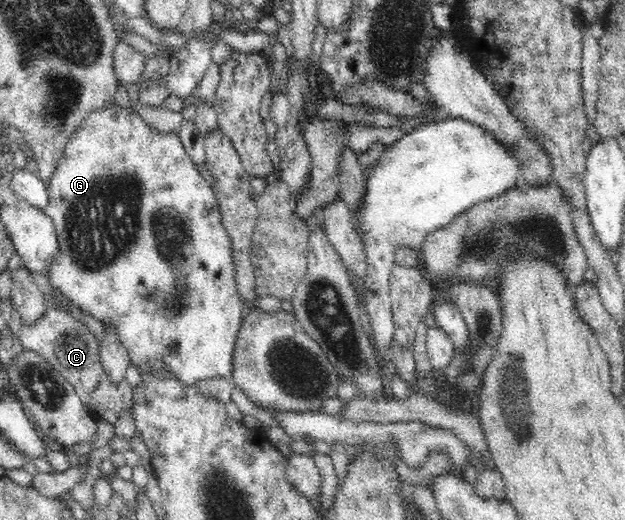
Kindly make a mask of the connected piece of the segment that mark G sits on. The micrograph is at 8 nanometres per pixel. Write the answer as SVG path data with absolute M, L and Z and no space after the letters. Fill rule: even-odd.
M114 101L107 102L102 109L94 110L86 116L80 129L73 133L73 139L66 144L66 157L63 157L58 164L52 181L47 185L47 190L49 202L43 210L54 222L61 246L60 256L57 257L56 264L53 265L52 272L47 278L51 287L56 288L57 293L60 293L59 296L64 296L68 304L72 304L74 308L79 308L100 322L106 319L113 321L113 324L117 325L117 332L124 348L128 350L131 364L138 368L141 375L144 371L166 367L182 384L186 385L194 385L198 381L208 381L213 378L233 380L233 350L236 347L244 316L237 290L233 237L229 234L228 226L225 225L224 213L221 213L221 206L218 205L213 186L198 173L193 159L184 150L180 134L160 133L152 129L132 108L120 107Z

